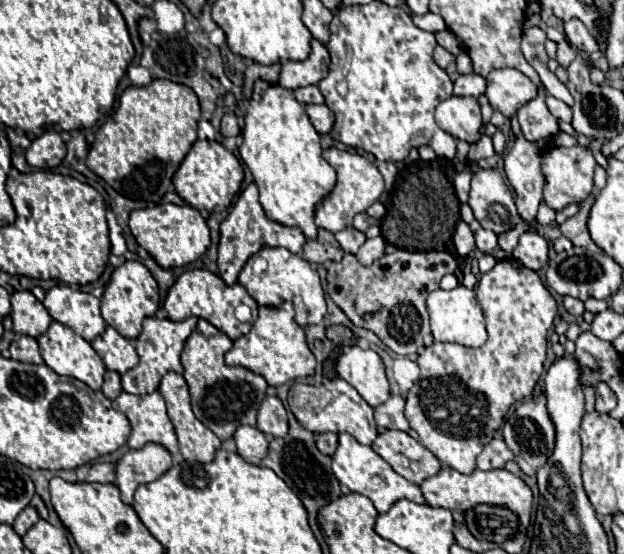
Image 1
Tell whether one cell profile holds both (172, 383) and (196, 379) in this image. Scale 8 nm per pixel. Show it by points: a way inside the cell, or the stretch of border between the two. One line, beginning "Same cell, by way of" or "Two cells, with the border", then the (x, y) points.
Two cells, with the border (182, 374), (187, 381), (190, 403), (195, 416), (224, 443)

